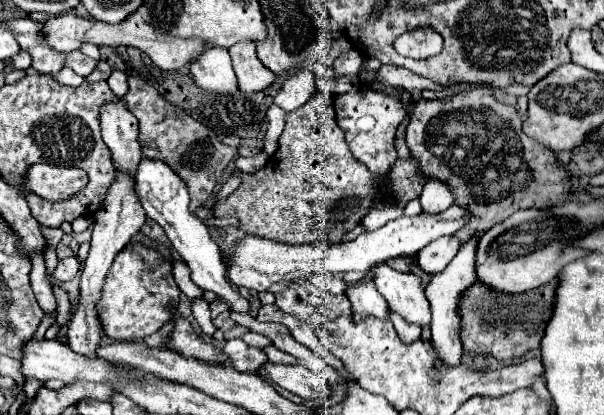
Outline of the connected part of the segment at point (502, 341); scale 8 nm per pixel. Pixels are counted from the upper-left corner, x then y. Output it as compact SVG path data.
M560 278L552 282L516 294L516 296L500 296L500 292L492 292L492 288L484 288L484 284L474 284L464 292L460 312L460 340L464 350L470 356L486 356L492 354L496 360L512 360L522 358L528 350L540 348L540 340L544 336L544 328L552 316L554 294L560 284Z

